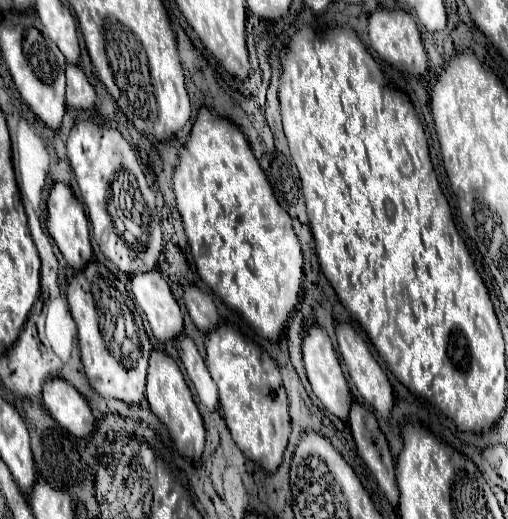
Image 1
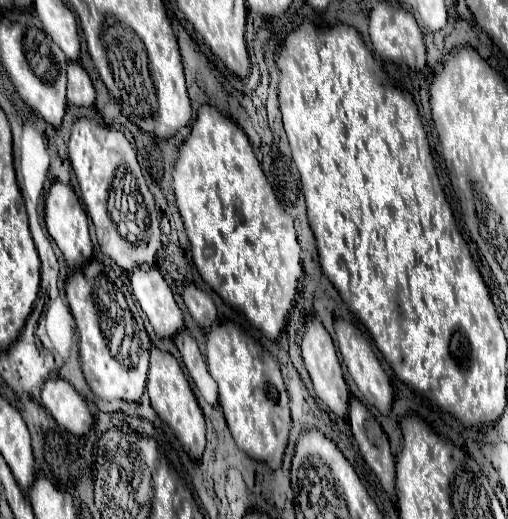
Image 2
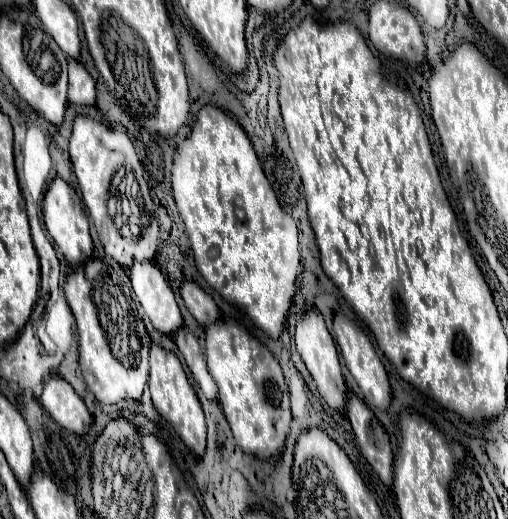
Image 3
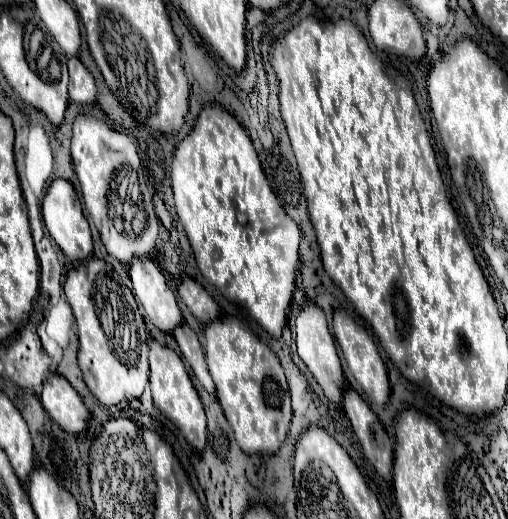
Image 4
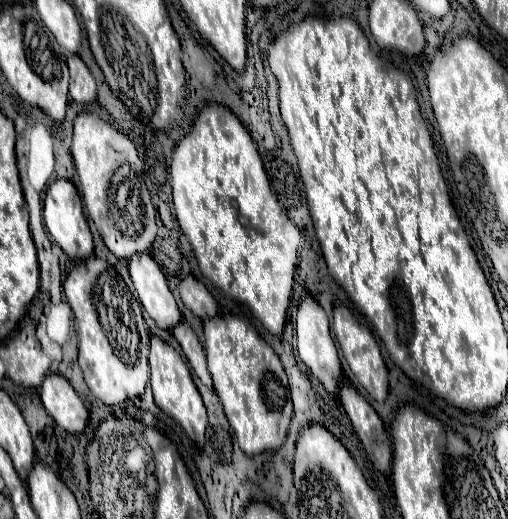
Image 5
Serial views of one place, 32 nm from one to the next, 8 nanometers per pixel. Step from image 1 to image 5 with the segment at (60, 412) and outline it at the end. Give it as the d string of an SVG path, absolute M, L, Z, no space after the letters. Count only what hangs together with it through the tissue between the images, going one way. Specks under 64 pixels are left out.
M48 374L42 382L40 400L62 430L78 434L86 428L88 410L64 376Z

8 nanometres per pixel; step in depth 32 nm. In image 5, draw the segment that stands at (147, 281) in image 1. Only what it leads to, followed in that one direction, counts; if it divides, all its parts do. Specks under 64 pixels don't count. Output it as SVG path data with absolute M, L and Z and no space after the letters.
M150 254L132 256L128 268L138 300L148 312L148 316L156 322L156 326L162 330L172 330L174 324L182 322L182 314L166 284L166 278L160 266L152 260L152 256Z

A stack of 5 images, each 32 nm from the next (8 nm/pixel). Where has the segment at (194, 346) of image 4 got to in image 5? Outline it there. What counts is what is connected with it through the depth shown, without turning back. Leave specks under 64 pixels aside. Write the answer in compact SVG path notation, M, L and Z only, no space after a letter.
M180 322L174 330L172 330L174 338L180 342L180 348L184 352L184 356L188 358L194 374L202 380L204 386L212 388L212 378L210 378L210 372L206 368L206 354L204 354L204 348L198 340L198 336L194 334L194 330L190 328L190 324L186 322Z

